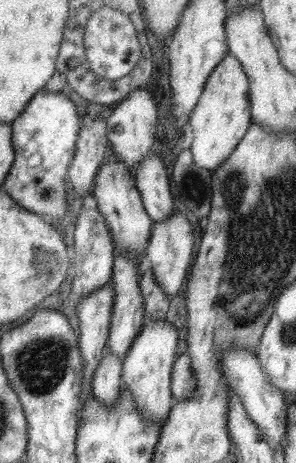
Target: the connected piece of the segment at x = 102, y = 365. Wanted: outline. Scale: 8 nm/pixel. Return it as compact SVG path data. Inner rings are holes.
M106 347L106 352L96 366L91 381L91 393L102 402L103 406L113 406L123 390L122 364L121 357L108 351Z

